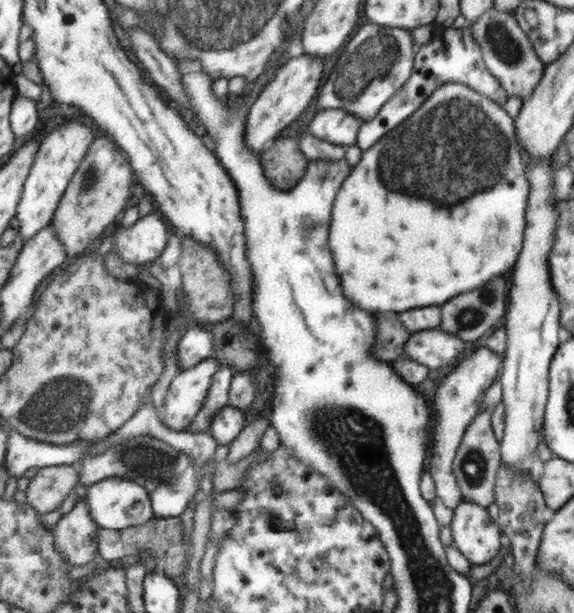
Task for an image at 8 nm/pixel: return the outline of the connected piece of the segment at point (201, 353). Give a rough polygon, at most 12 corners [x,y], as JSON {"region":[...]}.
{"region":[[190,326],[177,344],[181,369],[215,353],[213,332]]}

